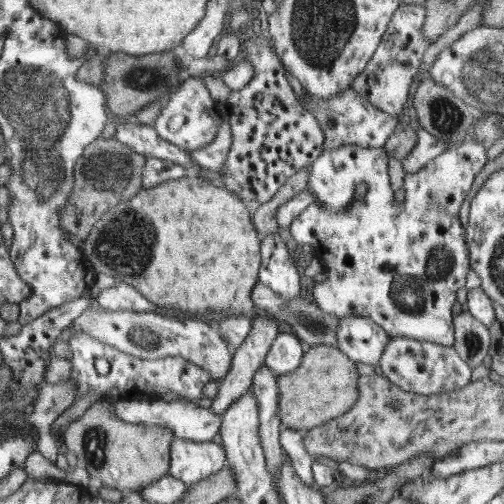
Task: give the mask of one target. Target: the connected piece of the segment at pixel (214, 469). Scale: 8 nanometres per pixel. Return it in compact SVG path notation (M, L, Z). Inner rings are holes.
M176 438L172 444L171 474L189 485L195 485L222 472L230 458L225 446L214 441L199 443Z

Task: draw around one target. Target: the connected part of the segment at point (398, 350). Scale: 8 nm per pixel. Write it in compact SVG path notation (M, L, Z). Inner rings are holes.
M389 337L379 365L384 376L405 391L421 395L455 392L471 384L470 365L460 359L453 346L440 345L410 337Z

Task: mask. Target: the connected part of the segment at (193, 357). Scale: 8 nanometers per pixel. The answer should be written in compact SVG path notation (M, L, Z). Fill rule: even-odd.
M88 309L72 326L68 327L60 340L70 345L76 334L92 334L96 340L116 346L118 350L132 354L134 357L150 361L169 357L183 357L208 370L215 380L225 379L235 363L235 349L224 341L216 325L194 318L176 318L162 313L145 313L142 311L100 311Z

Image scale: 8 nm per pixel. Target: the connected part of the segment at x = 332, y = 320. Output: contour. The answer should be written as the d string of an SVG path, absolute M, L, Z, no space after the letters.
M260 281L254 290L253 296L259 311L274 316L286 329L298 334L307 347L316 347L318 345L340 347L340 339L338 339L340 317L328 315L328 313L324 312L324 309L316 303L310 290L302 294L302 297L298 297L298 299L288 299L288 297L282 297L280 293Z

